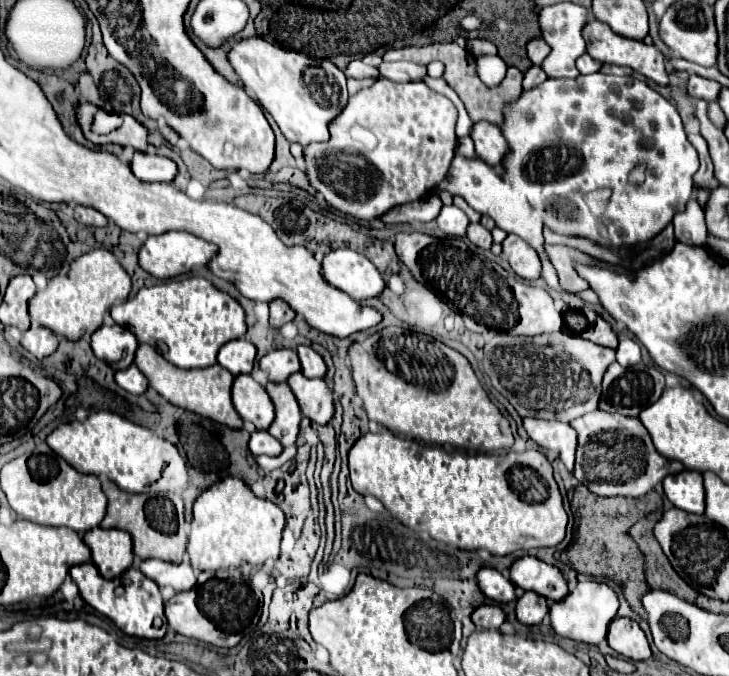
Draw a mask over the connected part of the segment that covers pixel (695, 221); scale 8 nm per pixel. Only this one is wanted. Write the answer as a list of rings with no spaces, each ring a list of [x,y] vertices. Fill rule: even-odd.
[[[695,196],[689,200],[685,212],[679,212],[673,220],[677,242],[689,246],[707,246],[707,226],[705,226],[705,212],[697,204]]]

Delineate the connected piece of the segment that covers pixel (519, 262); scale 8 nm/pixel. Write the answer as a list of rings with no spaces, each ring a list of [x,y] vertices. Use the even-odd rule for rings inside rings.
[[[509,234],[503,240],[503,254],[507,256],[507,262],[511,268],[525,280],[537,280],[541,274],[541,260],[537,252],[519,236]]]

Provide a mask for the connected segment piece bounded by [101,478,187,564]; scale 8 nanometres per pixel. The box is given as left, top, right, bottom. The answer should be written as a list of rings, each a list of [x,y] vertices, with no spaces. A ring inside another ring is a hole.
[[[103,478],[103,492],[109,500],[107,506],[107,516],[103,518],[101,526],[103,528],[121,528],[125,532],[131,534],[133,538],[133,552],[139,558],[159,558],[159,560],[167,560],[167,562],[181,562],[185,548],[187,548],[187,532],[161,532],[157,528],[153,528],[147,520],[145,514],[145,504],[147,504],[147,494],[129,494],[123,492],[121,488],[117,488],[109,478]]]

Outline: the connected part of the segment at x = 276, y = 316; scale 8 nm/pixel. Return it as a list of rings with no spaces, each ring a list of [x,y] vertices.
[[[273,300],[271,304],[271,318],[269,318],[269,324],[273,326],[273,328],[281,328],[283,324],[287,324],[287,322],[291,322],[293,318],[295,318],[295,312],[289,308],[289,304],[287,302],[283,302],[283,300]]]

